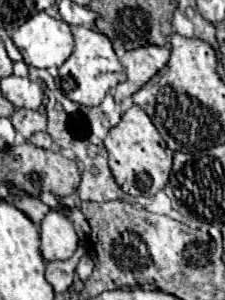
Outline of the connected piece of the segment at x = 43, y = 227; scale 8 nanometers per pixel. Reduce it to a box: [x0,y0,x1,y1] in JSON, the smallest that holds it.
[40,212,78,262]

